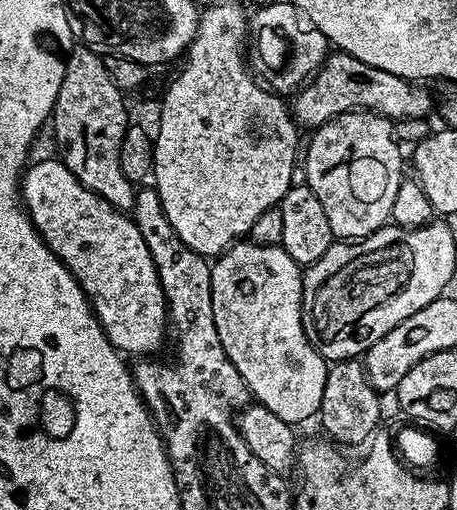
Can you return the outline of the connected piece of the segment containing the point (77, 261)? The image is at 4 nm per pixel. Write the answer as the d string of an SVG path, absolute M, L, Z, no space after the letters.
M59 157L44 158L41 162L33 161L23 171L20 183L20 196L28 219L42 236L42 240L60 257L60 262L75 276L84 290L92 313L100 321L100 327L106 332L110 344L116 350L136 356L152 356L166 338L166 303L160 281L156 275L156 265L138 232L135 221L125 211L114 208L102 196L90 192L66 168Z

